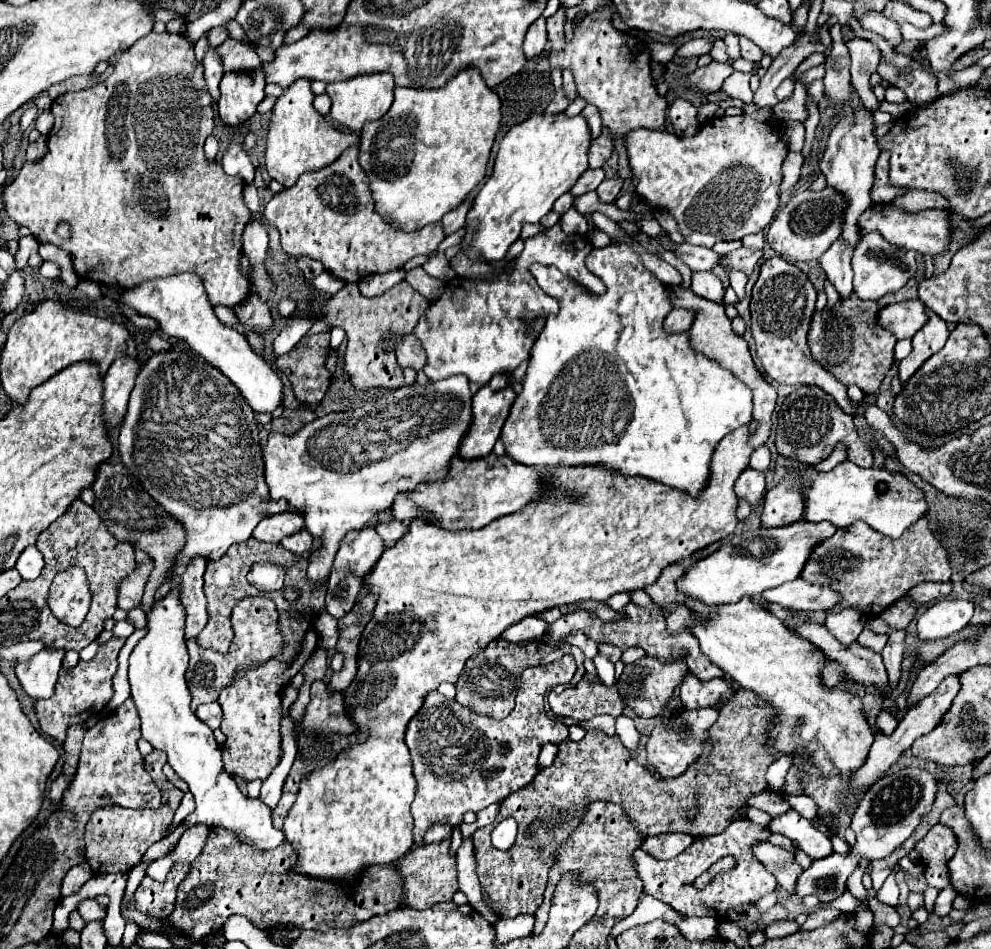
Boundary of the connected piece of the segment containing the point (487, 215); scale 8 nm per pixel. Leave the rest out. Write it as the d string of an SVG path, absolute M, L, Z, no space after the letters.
M533 115L527 121L515 125L501 141L499 153L495 159L493 175L487 179L487 183L477 193L471 211L467 213L465 223L465 237L461 241L461 251L473 259L473 261L501 261L505 259L509 247L519 239L521 229L525 223L537 225L553 207L555 199L559 199L563 193L567 193L579 175L587 169L587 149L591 143L591 133L587 127L587 121L577 117L565 117L559 115Z

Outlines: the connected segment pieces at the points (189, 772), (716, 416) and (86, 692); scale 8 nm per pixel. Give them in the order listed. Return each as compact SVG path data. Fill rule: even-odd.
M173 587L163 599L153 601L147 611L147 635L135 645L129 657L129 683L131 699L141 717L143 737L155 747L167 753L169 765L189 785L195 797L195 811L185 819L185 825L203 823L207 827L223 827L233 831L237 839L255 851L271 851L285 843L285 833L273 829L271 809L261 799L245 797L235 779L227 775L221 749L213 737L213 731L191 713L191 695L185 683L187 647L185 647L185 607L179 599L179 587Z
M609 245L605 249L593 249L587 259L585 265L589 267L589 271L597 277L601 277L601 281L607 287L605 295L589 295L585 293L579 285L573 283L573 279L565 277L559 269L547 267L547 265L531 265L531 273L537 279L539 287L543 291L547 291L547 295L551 297L559 297L559 313L557 315L549 315L545 329L541 331L539 339L535 341L533 349L531 349L531 357L529 357L529 367L525 373L525 381L523 381L523 391L515 397L515 403L509 411L509 417L501 429L501 441L505 445L507 455L511 455L511 459L523 463L523 465L533 465L533 467L545 467L545 465L605 465L611 467L623 475L641 475L641 477L649 477L655 481L661 481L665 485L671 485L675 489L687 491L691 495L699 495L699 491L705 487L707 477L709 477L709 461L711 455L717 447L717 443L735 427L745 425L751 419L751 391L737 381L729 371L725 371L723 367L719 367L717 363L705 359L703 355L693 353L693 349L689 347L689 339L685 333L665 333L663 331L663 319L667 317L667 313L673 309L669 303L669 295L663 287L663 283L653 277L649 271L643 269L639 257L627 247L627 245ZM623 293L629 293L635 297L635 303L629 305L629 313L619 313L617 303L621 299Z
M111 639L103 645L99 645L99 651L91 661L79 661L71 671L61 669L59 681L55 687L55 695L51 699L35 703L35 711L39 717L41 729L47 735L63 741L69 725L77 725L77 723L87 721L91 715L99 713L109 703L109 699L113 697L111 679L117 671L117 653L123 647L123 643L125 643L123 639Z

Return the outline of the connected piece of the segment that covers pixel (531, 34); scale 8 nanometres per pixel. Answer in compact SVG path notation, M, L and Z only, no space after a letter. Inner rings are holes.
M539 17L539 19L529 27L529 31L527 31L527 35L525 35L525 45L523 45L525 57L527 57L527 59L533 59L535 55L539 55L539 53L543 51L545 43L547 43L545 17Z

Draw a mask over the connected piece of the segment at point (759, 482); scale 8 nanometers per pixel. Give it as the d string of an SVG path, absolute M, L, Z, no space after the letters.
M747 467L745 473L741 473L741 477L735 483L735 495L749 501L755 507L763 499L763 493L765 493L765 475L761 471Z

